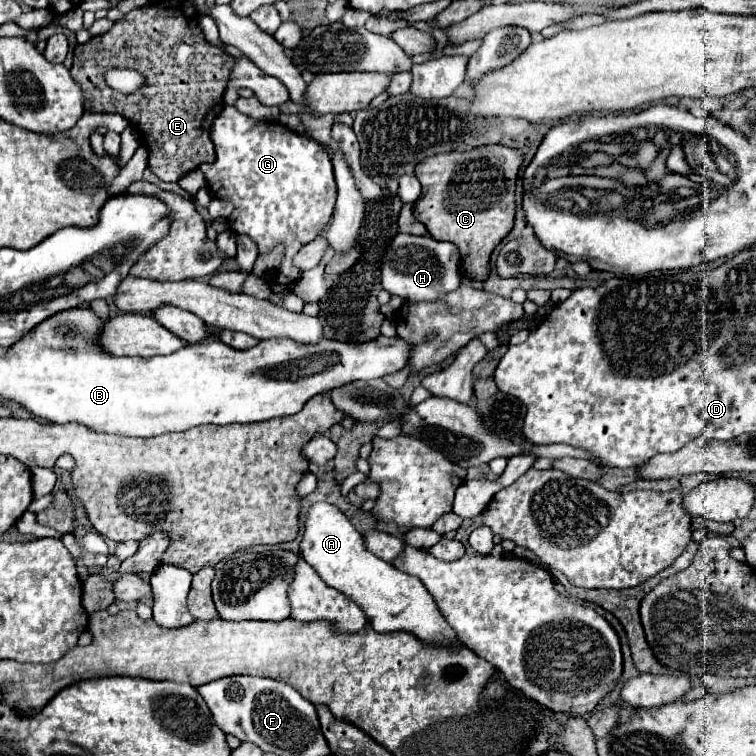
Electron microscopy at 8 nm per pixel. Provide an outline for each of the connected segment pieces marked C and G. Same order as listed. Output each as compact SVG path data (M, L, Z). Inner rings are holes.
M487 144L467 152L445 152L417 164L415 176L423 186L413 212L435 240L447 240L459 248L465 278L487 280L489 258L495 246L511 232L515 216L515 180L521 154L501 144Z
M225 106L221 110L221 114L215 118L215 122L211 126L209 136L215 146L215 162L201 164L201 170L205 174L205 180L207 180L213 196L229 200L235 206L233 214L227 218L229 228L235 234L247 234L259 246L261 254L269 252L279 242L285 244L287 250L285 250L279 272L291 280L297 280L301 272L295 266L291 266L293 254L297 254L303 244L317 238L317 234L331 220L331 214L335 208L337 186L335 186L335 178L333 178L329 150L307 134L297 134L297 132L289 130L287 126L281 126L273 120L249 118L249 116L241 114L235 106Z

